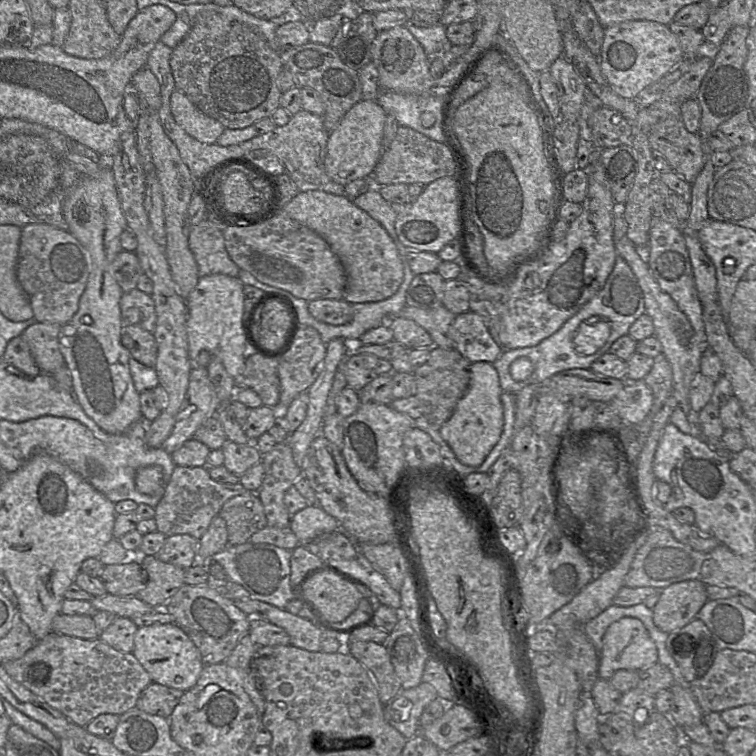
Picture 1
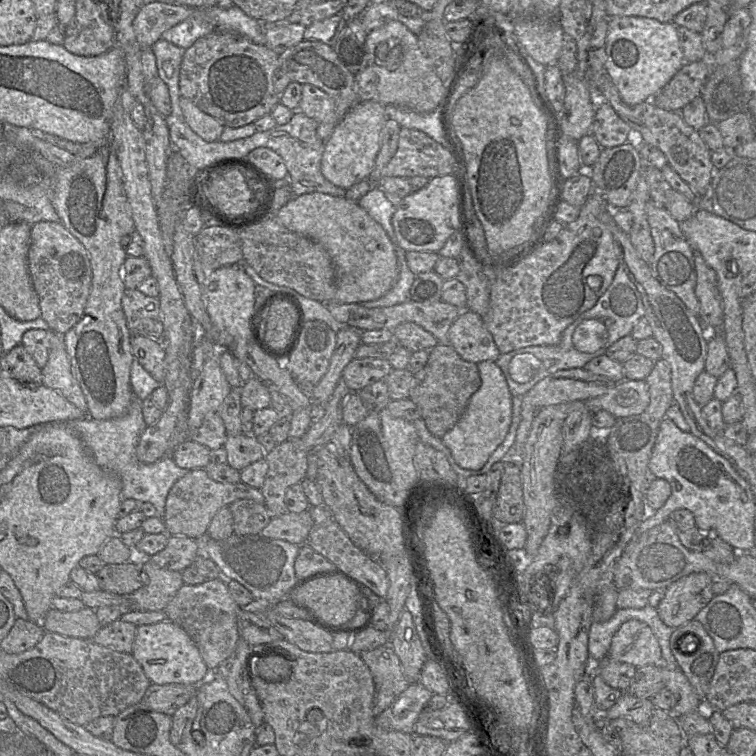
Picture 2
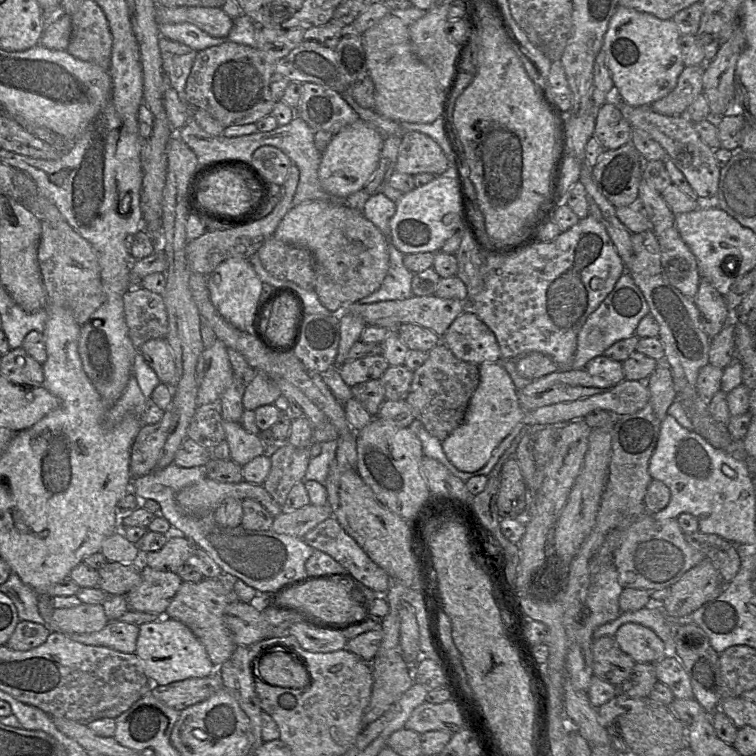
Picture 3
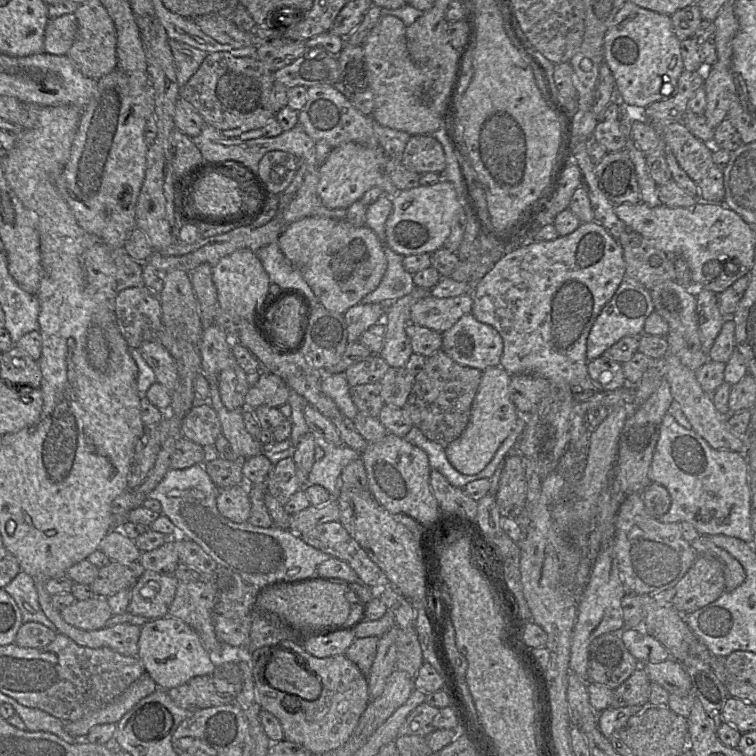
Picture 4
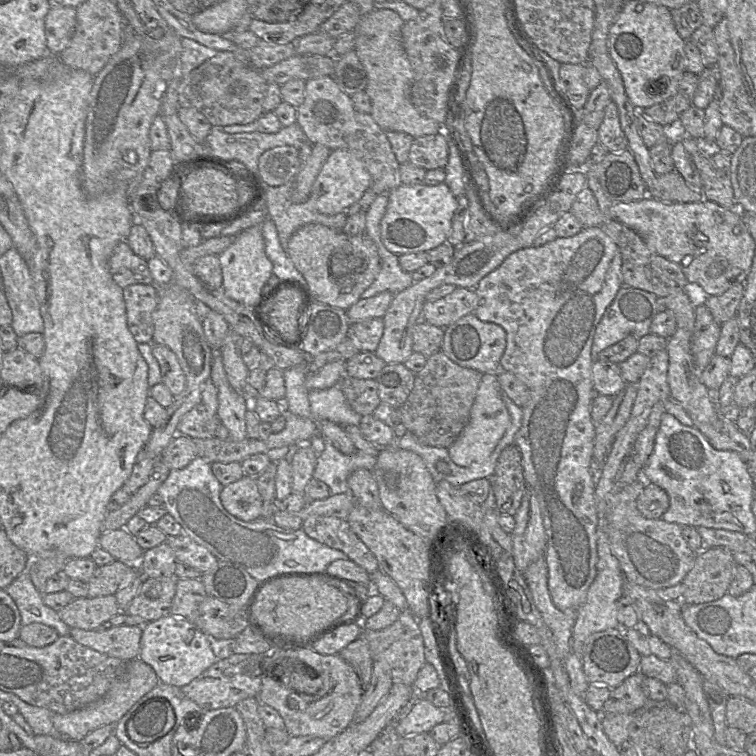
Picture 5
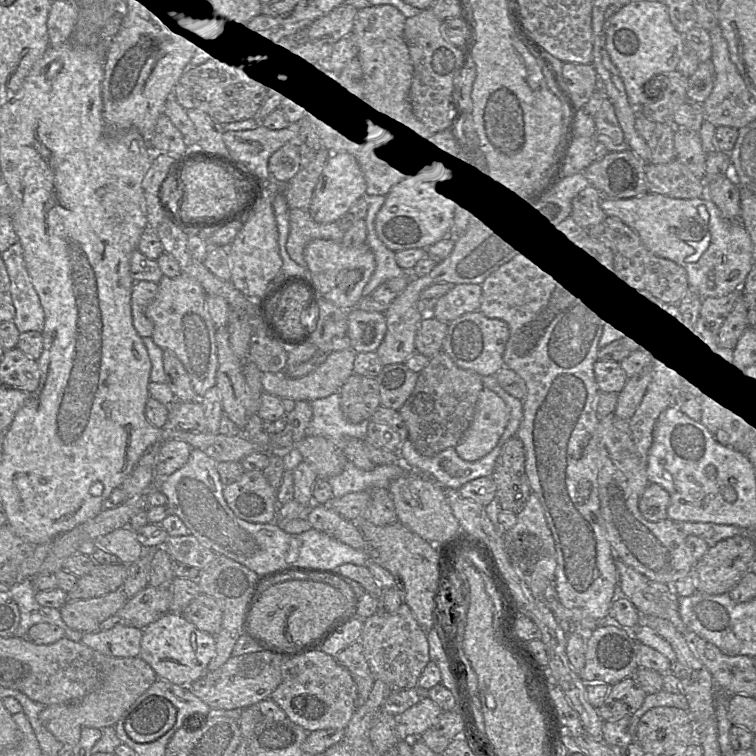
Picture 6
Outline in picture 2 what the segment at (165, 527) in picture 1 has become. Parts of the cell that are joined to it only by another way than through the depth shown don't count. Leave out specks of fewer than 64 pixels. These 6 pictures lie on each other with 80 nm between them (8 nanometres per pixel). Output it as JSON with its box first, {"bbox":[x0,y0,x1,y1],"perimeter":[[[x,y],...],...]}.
{"bbox":[163,469,265,539],"perimeter":[[[204,469],[189,470],[170,488],[163,515],[165,533],[168,536],[187,536],[198,539],[204,535],[215,514],[224,506],[240,499],[253,500],[264,505],[265,499],[260,489],[253,488],[243,482],[220,483],[212,480]]]}

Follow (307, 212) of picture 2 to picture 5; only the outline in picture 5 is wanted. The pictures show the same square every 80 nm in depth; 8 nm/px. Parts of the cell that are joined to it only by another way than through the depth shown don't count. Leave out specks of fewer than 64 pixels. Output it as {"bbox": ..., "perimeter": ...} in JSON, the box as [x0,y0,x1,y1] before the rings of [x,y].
{"bbox":[287,223,381,310],"perimeter":[[[309,223],[290,237],[287,255],[303,275],[316,302],[343,310],[357,303],[381,270],[381,258],[375,242],[366,234],[349,236],[320,223]]]}

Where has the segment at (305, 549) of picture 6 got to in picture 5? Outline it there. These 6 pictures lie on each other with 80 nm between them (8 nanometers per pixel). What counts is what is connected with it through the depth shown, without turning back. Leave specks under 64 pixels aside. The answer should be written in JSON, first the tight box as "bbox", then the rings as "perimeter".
{"bbox":[157,457,347,580],"perimeter":[[[196,457],[186,467],[169,470],[168,477],[157,489],[163,507],[182,527],[182,534],[204,546],[218,561],[245,570],[255,580],[264,580],[282,572],[325,572],[335,560],[347,556],[312,538],[302,529],[278,527],[272,520],[245,522],[232,516],[220,501],[222,485],[211,470],[211,463]]]}

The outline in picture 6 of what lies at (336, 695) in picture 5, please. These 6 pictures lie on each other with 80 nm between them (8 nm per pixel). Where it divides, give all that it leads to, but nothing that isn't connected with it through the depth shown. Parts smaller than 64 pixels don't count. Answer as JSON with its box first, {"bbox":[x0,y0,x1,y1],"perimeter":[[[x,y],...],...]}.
{"bbox":[270,650,356,732],"perimeter":[[[321,650],[285,658],[282,682],[270,695],[291,722],[308,732],[345,729],[356,711],[356,684],[349,671],[335,657]]]}

